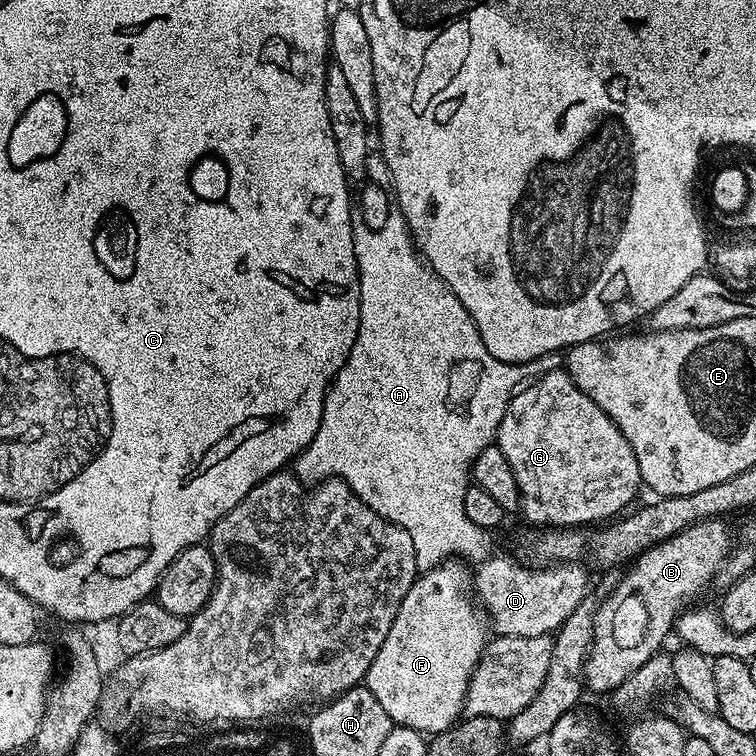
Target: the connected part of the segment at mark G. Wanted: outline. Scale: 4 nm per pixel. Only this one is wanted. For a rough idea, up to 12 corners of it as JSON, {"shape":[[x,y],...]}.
{"shape":[[564,370],[513,395],[494,443],[540,530],[619,517],[642,488]]}

